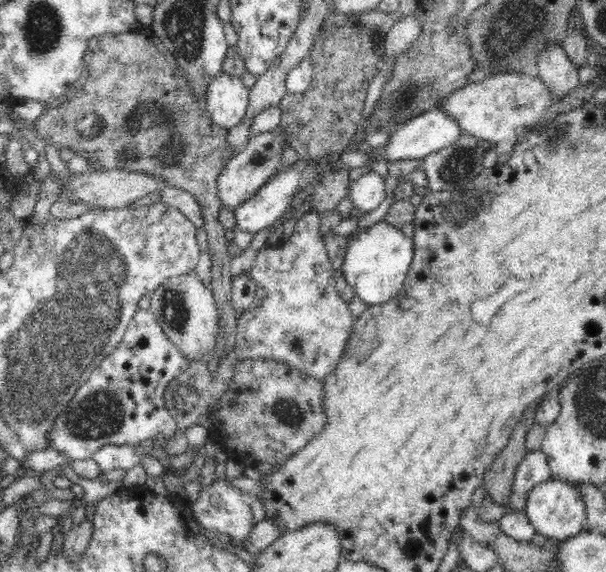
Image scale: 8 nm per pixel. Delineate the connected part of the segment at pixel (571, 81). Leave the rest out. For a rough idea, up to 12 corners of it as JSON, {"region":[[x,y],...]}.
{"region":[[562,44],[538,52],[538,77],[555,100],[579,85]]}

